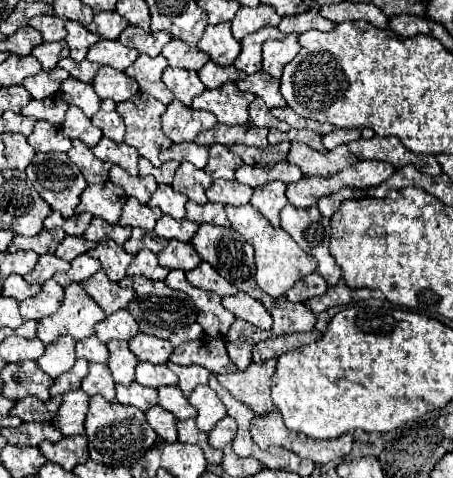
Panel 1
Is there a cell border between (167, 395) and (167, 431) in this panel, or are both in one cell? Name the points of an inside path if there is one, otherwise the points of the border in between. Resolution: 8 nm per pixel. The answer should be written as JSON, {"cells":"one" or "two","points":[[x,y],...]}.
{"cells":"two","points":[[158,405],[164,408],[164,410],[171,412],[179,421]]}

